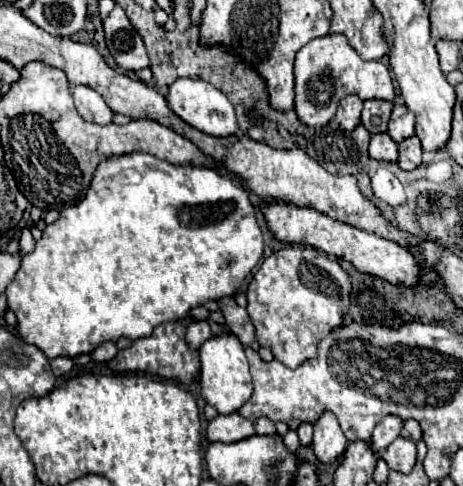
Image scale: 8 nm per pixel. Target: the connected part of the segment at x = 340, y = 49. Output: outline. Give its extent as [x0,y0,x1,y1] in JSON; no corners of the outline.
[294,35,394,127]

